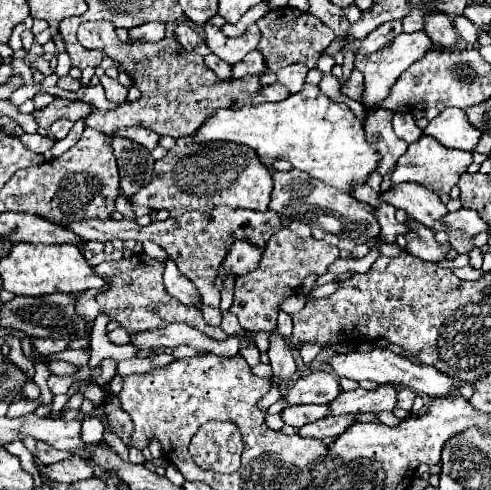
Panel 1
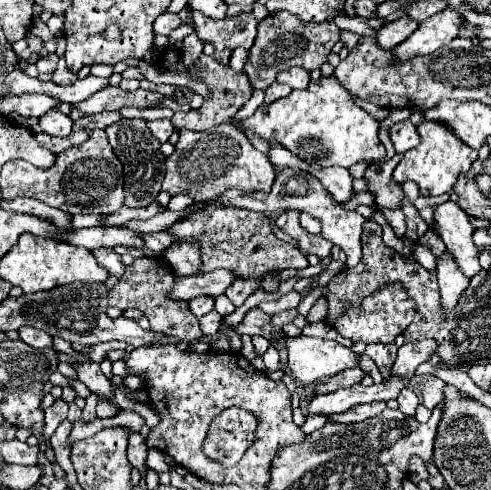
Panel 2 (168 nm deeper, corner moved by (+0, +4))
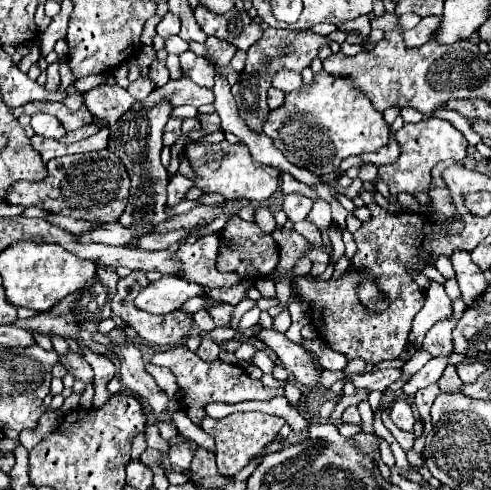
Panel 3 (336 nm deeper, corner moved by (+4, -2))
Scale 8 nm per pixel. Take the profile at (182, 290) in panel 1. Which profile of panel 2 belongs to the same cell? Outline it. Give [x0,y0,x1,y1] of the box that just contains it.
[188,296,214,318]

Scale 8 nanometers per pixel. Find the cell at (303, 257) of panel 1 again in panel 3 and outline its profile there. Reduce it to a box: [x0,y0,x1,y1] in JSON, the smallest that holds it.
[284,194,312,222]

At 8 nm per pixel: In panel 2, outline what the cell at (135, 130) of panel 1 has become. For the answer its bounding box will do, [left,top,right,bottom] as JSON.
[148,120,174,142]

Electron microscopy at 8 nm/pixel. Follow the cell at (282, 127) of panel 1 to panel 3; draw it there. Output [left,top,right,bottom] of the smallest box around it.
[264,70,390,174]

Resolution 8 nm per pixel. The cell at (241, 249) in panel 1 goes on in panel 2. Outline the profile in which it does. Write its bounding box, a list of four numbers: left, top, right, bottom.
[170,270,234,300]

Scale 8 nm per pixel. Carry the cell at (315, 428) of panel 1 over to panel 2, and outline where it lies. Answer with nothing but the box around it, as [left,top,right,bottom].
[328,402,386,424]

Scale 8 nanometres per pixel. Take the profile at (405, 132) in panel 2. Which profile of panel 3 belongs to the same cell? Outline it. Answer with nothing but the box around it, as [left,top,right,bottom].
[360,138,400,166]

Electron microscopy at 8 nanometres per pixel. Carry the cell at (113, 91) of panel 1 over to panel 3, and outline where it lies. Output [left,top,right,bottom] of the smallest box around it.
[128,76,156,100]

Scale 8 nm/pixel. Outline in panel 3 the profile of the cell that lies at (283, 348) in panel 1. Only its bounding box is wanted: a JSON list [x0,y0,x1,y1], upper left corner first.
[206,304,234,326]

